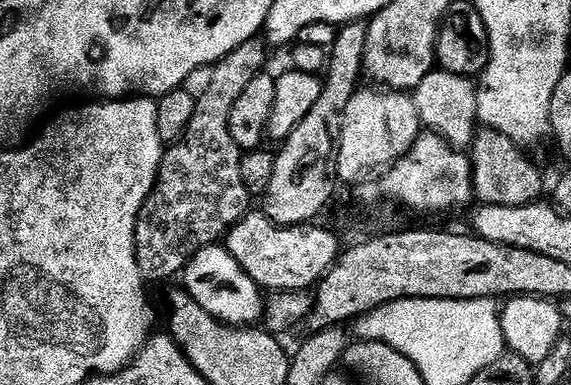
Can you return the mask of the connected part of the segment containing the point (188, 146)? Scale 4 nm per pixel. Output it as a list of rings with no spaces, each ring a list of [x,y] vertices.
[[[254,38],[238,45],[238,49],[212,67],[212,80],[206,93],[199,95],[196,100],[194,117],[190,117],[183,140],[173,142],[165,150],[154,189],[142,205],[136,222],[136,260],[140,275],[149,284],[164,283],[175,275],[177,278],[198,252],[219,244],[227,236],[228,230],[250,210],[250,196],[242,181],[240,168],[242,152],[230,133],[230,113],[234,109],[234,101],[242,97],[246,85],[250,85],[250,81],[254,81],[254,77],[265,70],[264,62],[268,59],[269,48],[260,42],[259,38]]]

